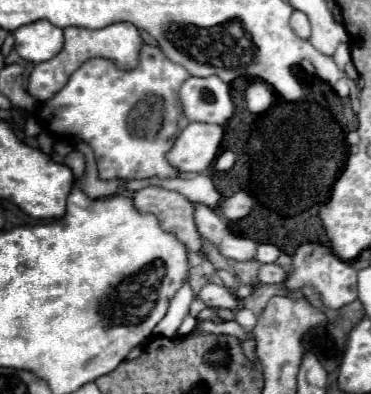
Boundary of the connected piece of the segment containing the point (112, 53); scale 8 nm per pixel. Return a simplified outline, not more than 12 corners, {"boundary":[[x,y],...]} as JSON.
{"boundary":[[129,22],[65,28],[63,50],[35,64],[27,90],[51,100],[89,58],[133,68],[143,40]]}

